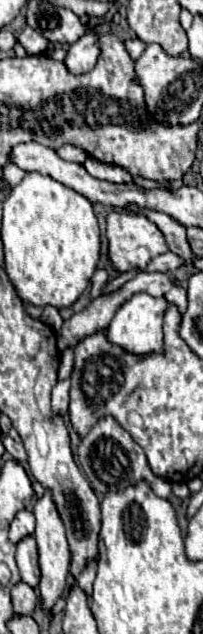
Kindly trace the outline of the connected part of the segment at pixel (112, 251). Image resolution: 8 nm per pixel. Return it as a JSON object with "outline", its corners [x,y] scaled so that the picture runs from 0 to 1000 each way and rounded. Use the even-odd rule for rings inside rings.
{"outline":[[[542,333],[522,342],[522,374],[532,374],[532,402],[552,418],[621,431],[640,424],[719,424],[719,418],[828,396],[798,364],[700,336],[631,336],[631,333]]]}

